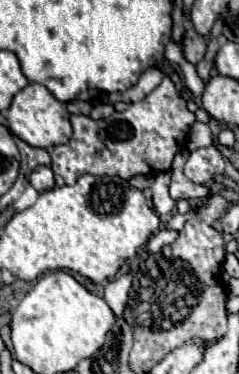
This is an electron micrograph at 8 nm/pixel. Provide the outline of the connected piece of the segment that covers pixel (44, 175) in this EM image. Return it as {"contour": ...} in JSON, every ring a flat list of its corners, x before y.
{"contour":[[45,165,35,167,35,169,31,171,29,183,31,183,37,191,53,189,53,187,55,187,55,179,53,179,53,171,51,171,51,167,45,167]]}

